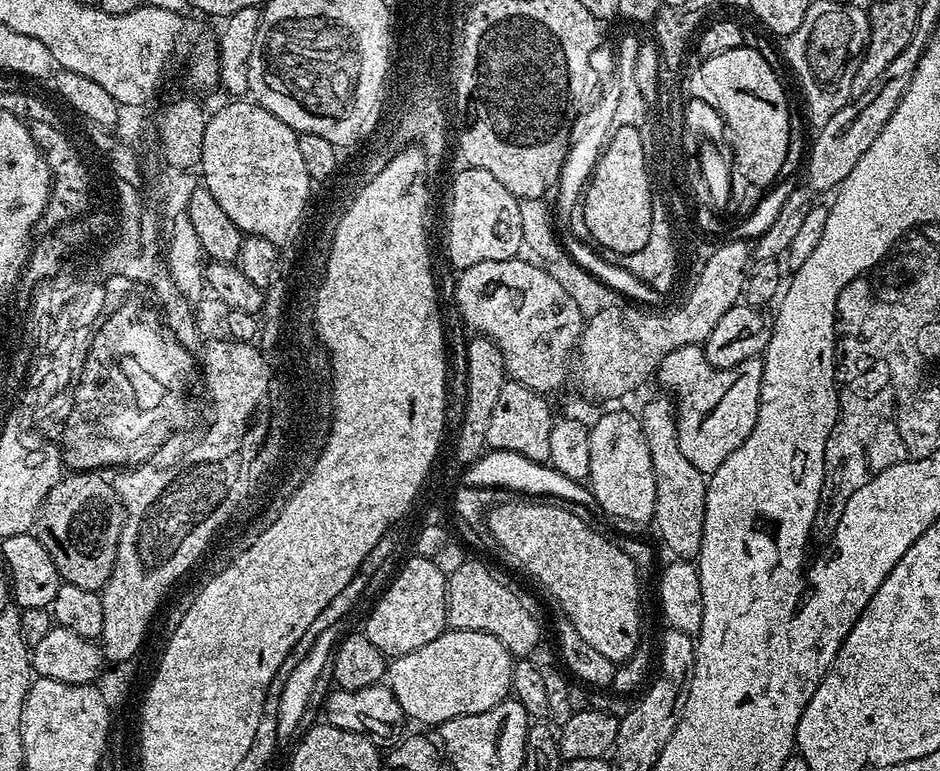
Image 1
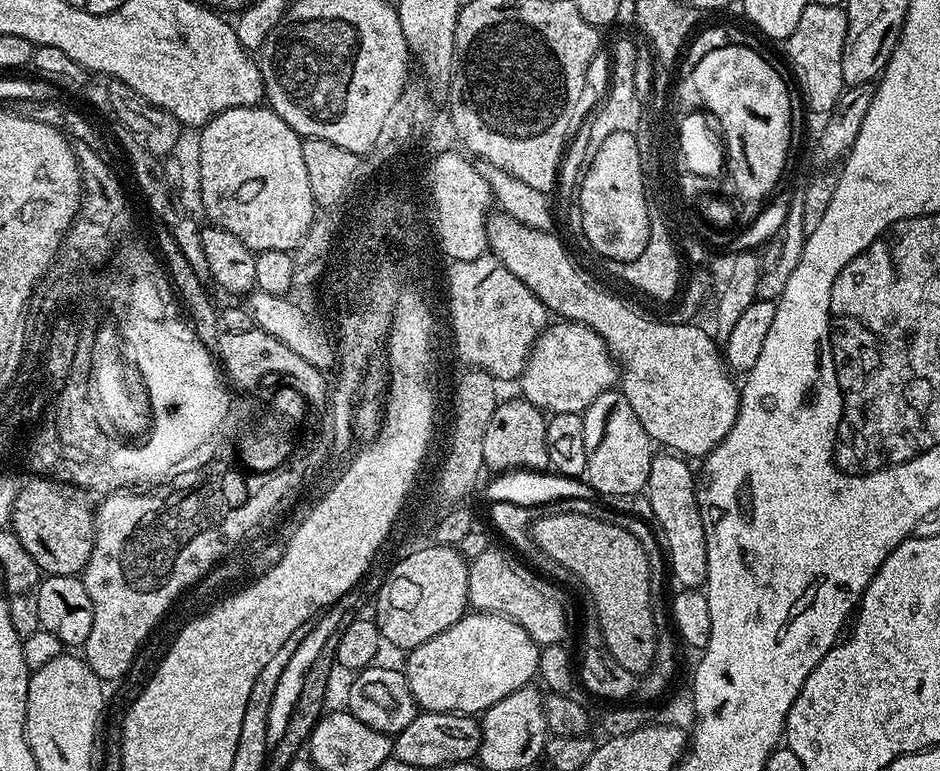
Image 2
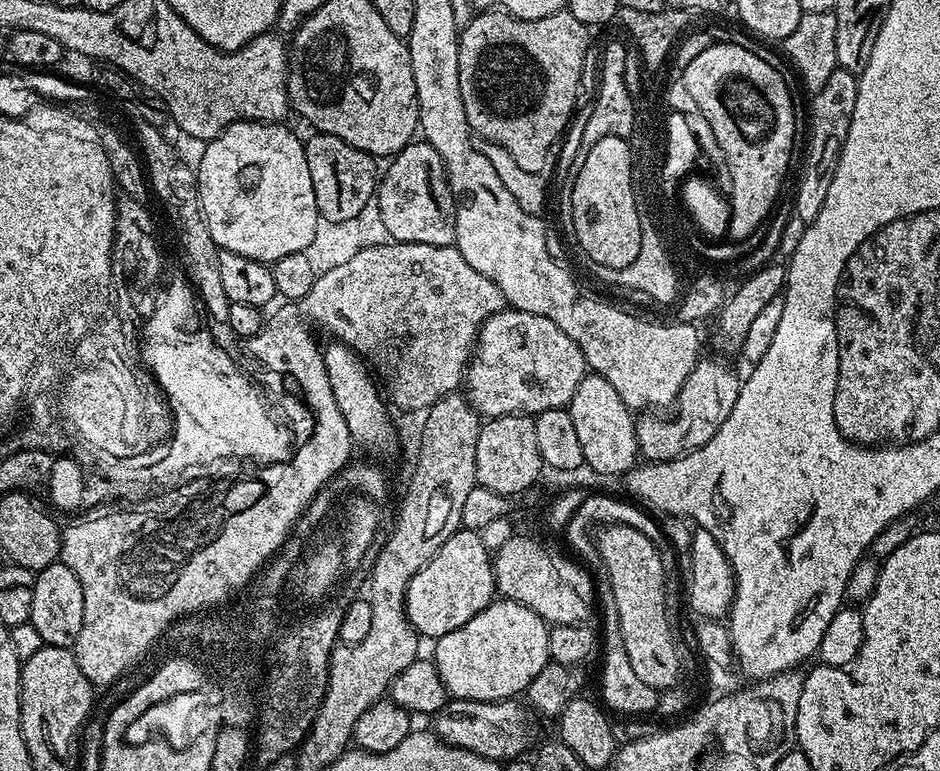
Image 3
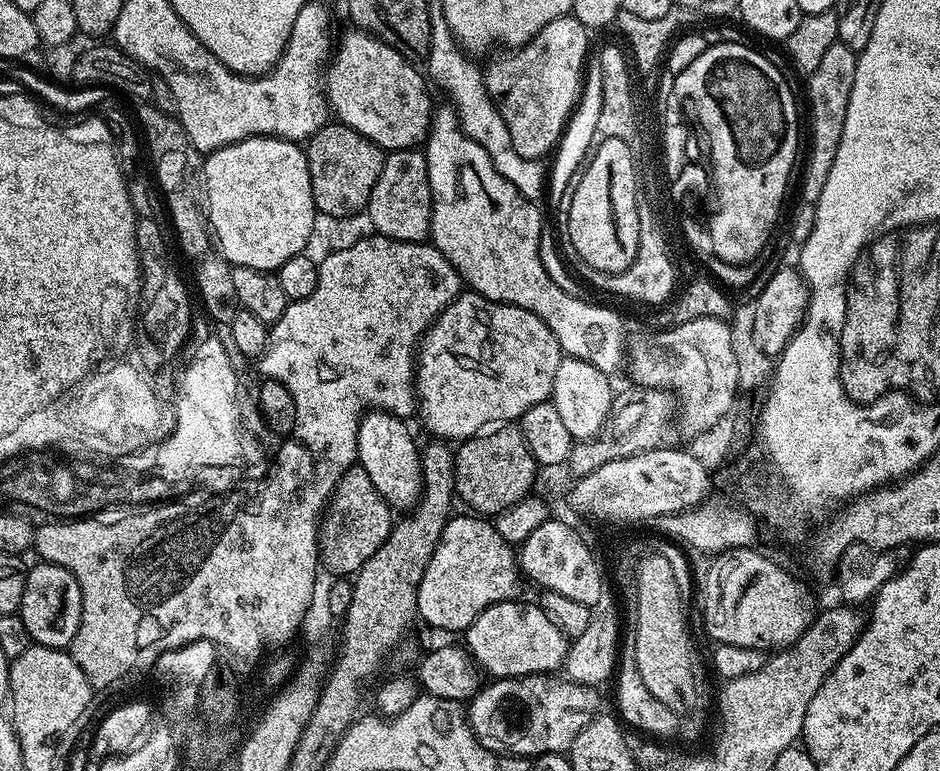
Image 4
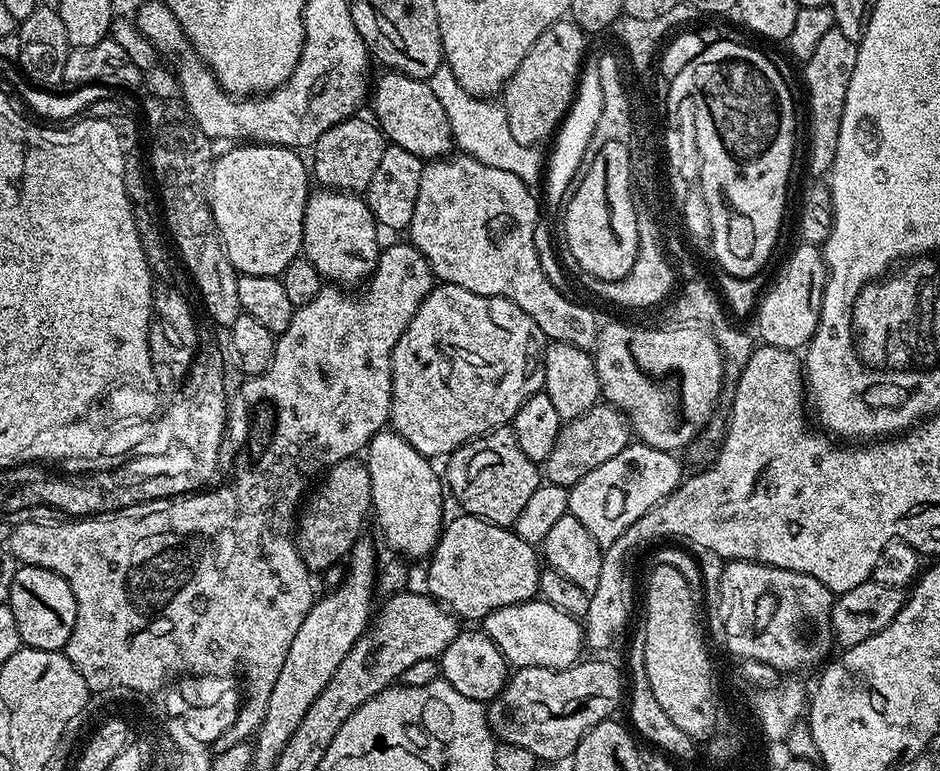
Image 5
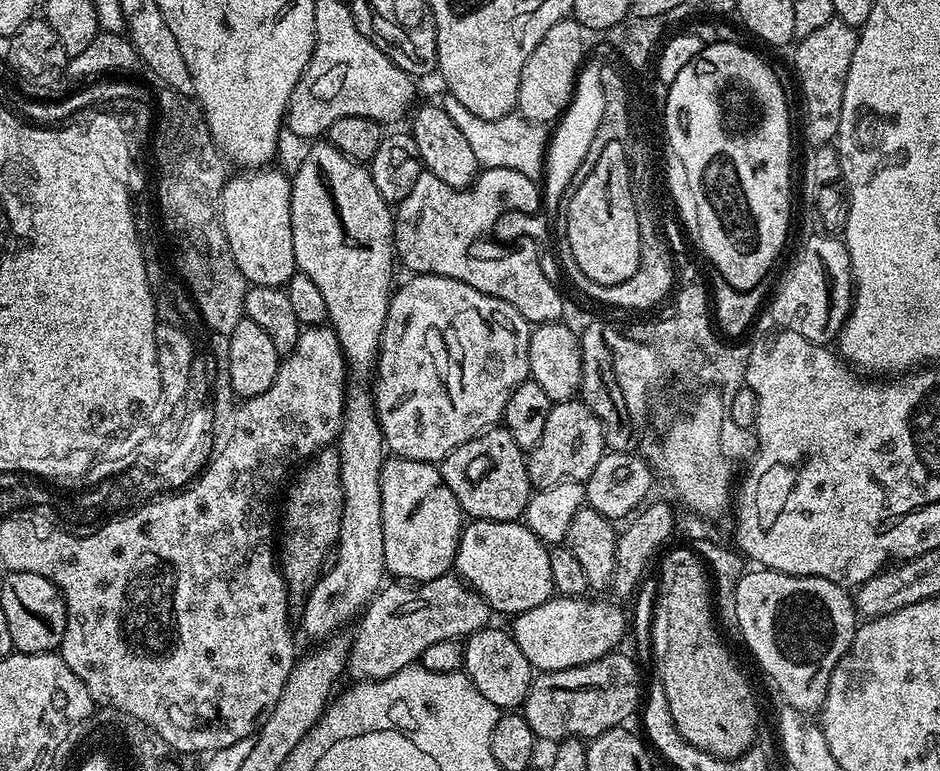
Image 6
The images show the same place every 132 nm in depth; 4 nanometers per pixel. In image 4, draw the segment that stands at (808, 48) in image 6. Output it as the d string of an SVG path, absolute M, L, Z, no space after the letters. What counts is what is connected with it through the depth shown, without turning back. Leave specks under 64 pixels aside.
M839 42L826 50L819 65L806 78L808 84L808 104L812 107L812 149L808 152L808 165L804 168L804 196L808 202L814 202L822 194L822 186L830 174L834 154L838 154L838 142L846 126L846 110L850 102L850 90L854 90L854 74L858 53L850 46Z

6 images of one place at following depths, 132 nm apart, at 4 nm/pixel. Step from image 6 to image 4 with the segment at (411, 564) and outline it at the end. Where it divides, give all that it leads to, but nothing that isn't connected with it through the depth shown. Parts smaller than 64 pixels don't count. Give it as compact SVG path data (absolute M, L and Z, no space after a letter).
M368 410L360 418L360 429L356 439L356 455L359 467L370 474L370 482L382 494L382 498L393 509L408 510L420 499L424 487L420 473L421 449L405 421L391 412Z

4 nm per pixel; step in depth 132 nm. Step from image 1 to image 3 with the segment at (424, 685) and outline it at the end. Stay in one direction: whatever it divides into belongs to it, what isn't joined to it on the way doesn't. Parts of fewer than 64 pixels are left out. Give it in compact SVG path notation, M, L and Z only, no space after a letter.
M497 599L466 626L435 641L434 663L444 689L458 700L510 700L527 693L530 682L550 663L548 630L549 625L534 610L513 600Z

